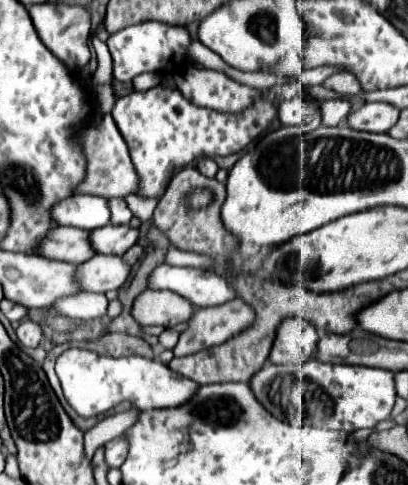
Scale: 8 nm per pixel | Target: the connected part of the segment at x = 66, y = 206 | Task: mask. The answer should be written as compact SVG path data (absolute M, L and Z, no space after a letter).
M75 194L57 202L51 216L61 226L75 226L89 232L109 224L109 206L105 198Z

